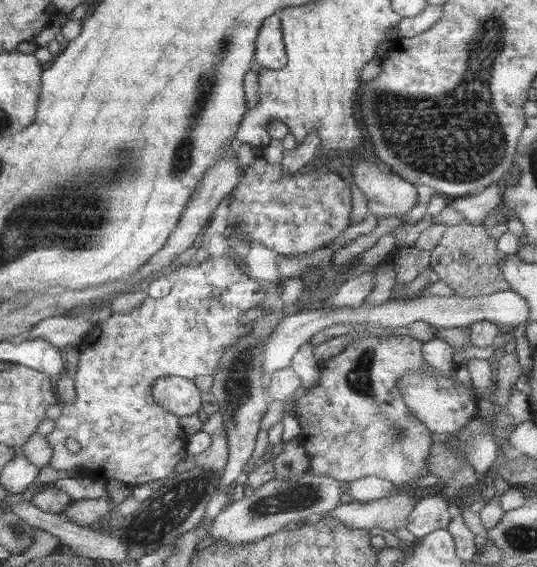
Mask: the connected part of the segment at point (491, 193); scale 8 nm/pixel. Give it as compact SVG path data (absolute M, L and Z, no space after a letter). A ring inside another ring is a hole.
M495 183L484 187L482 192L477 192L466 197L456 198L451 204L446 204L445 208L452 208L462 212L463 222L484 224L484 218L488 212L496 209L501 203L502 183Z

